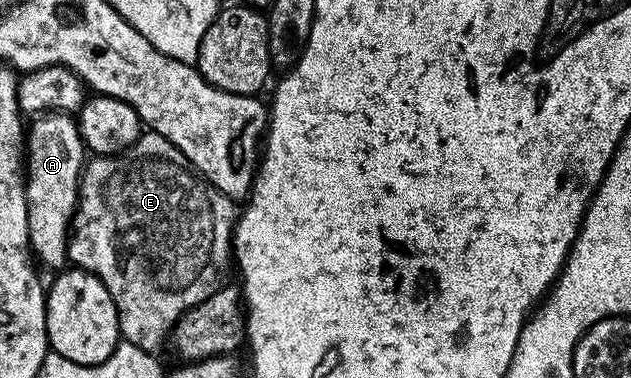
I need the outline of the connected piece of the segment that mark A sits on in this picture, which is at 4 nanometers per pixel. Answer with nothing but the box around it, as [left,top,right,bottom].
[25,112,85,270]

